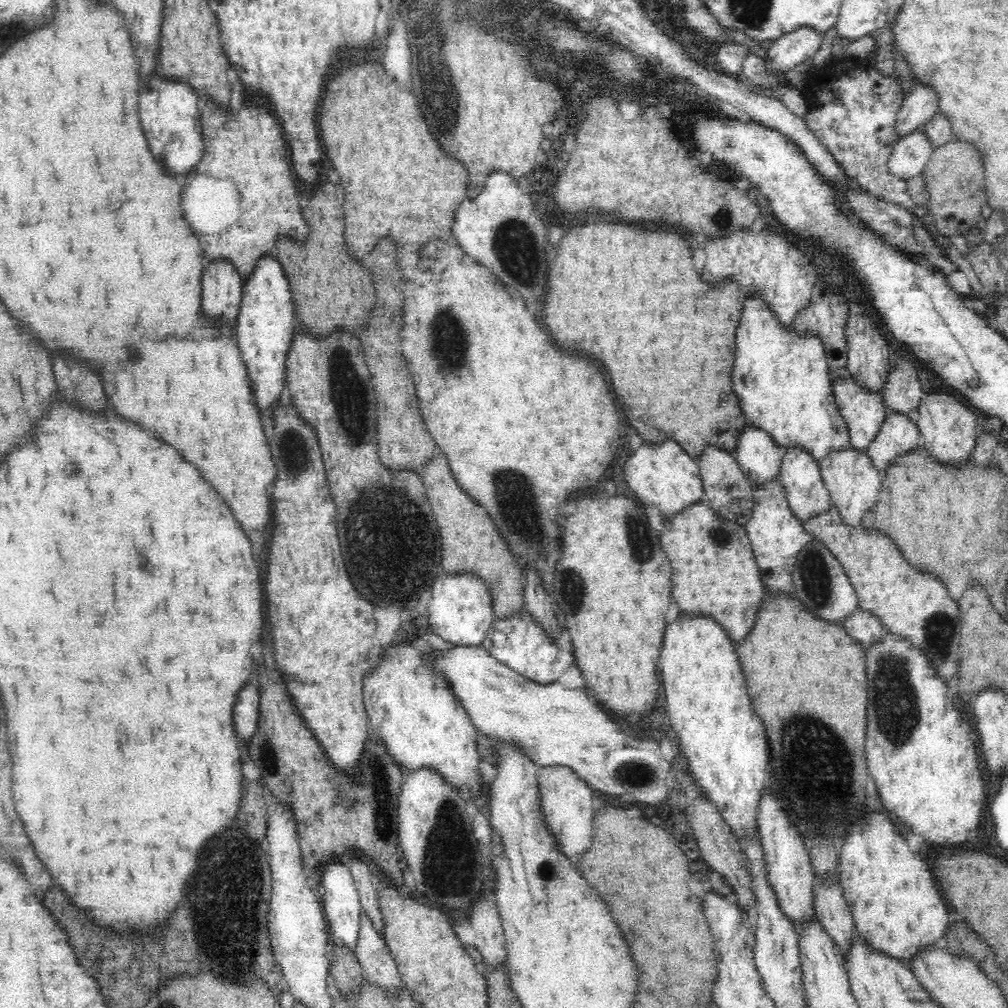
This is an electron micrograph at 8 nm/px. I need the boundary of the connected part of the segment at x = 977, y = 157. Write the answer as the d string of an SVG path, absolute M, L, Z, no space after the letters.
M953 138L933 149L922 175L930 189L930 204L926 208L934 213L934 226L946 237L966 235L982 218L981 207L987 203L984 163L978 147L970 141Z

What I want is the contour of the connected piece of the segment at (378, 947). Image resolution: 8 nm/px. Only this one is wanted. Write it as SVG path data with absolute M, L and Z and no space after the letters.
M363 909L359 912L359 931L355 943L355 955L366 978L390 991L399 988L402 984L401 975L390 953L390 947Z

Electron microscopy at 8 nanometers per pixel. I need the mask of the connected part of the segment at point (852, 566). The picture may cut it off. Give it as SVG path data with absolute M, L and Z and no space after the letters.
M832 503L824 512L807 516L803 525L806 531L812 533L816 539L820 539L840 561L856 591L857 605L862 605L862 609L876 613L882 624L886 625L890 631L894 630L895 633L904 635L911 644L920 646L936 662L942 679L946 682L950 681L959 672L958 662L962 638L961 616L959 606L956 604L956 600L952 600L942 578L932 572L916 570L916 566L904 558L900 547L881 529L846 523L842 520L841 512Z

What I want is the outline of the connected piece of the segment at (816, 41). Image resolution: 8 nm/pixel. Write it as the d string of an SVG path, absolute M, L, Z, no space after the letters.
M805 26L780 36L767 48L767 57L764 59L766 68L782 77L784 72L809 62L822 46L824 33L812 26Z

